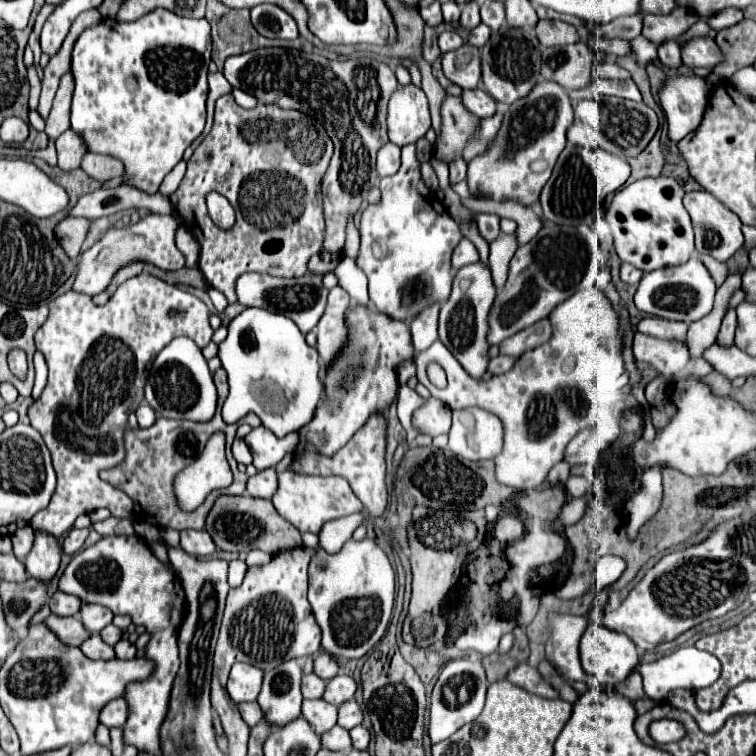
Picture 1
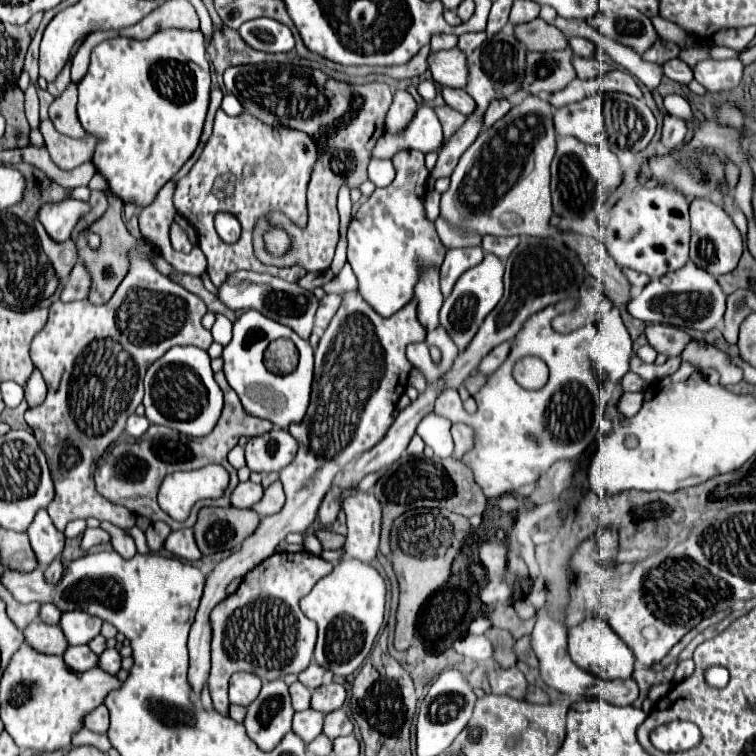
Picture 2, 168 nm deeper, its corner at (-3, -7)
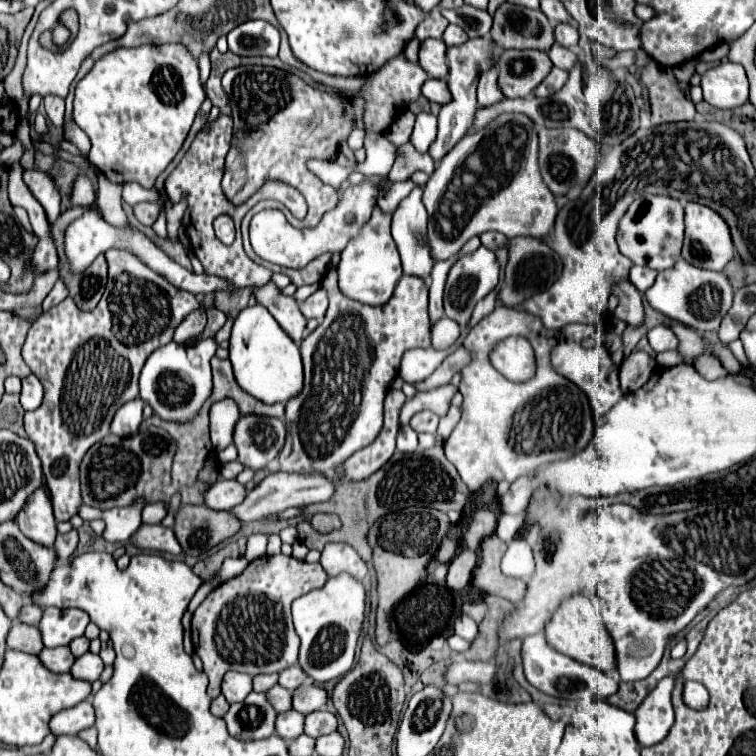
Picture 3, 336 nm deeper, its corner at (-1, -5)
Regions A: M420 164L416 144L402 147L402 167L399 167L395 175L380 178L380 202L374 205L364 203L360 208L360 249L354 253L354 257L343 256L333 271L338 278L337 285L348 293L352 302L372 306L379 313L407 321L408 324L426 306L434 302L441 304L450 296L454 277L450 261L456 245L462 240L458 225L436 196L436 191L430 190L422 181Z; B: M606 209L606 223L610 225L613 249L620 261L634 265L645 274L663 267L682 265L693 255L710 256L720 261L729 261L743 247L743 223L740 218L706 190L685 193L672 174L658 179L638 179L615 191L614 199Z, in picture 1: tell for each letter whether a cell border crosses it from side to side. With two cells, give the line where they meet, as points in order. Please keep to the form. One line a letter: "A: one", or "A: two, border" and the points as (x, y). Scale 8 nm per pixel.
A: two, border (354, 257), (354, 263), (366, 277), (367, 293), (372, 305)
B: two, border (685, 193), (682, 197), (682, 204), (690, 217), (696, 254)

